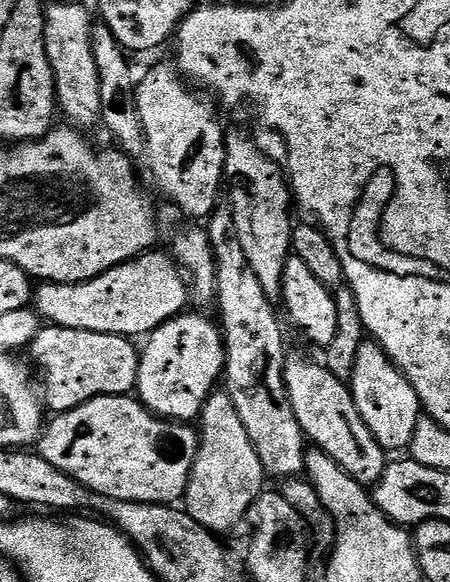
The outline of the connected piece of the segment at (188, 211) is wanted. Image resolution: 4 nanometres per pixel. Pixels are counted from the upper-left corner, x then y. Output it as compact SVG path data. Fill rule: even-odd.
M172 63L161 64L153 68L139 80L139 107L141 121L145 131L147 160L153 163L153 176L161 187L161 192L185 216L194 216L201 222L212 217L218 211L217 199L221 196L221 184L225 180L225 137L226 129L221 129L221 120L217 112L205 100L189 92L190 85L183 79L182 73Z

